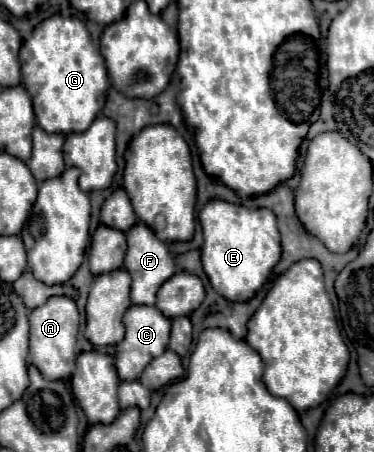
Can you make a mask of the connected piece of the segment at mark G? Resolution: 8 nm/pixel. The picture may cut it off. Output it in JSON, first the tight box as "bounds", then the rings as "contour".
{"bounds":[20,16,110,134],"contour":[[[52,16],[44,22],[40,22],[32,36],[24,42],[20,50],[20,62],[22,62],[22,80],[26,90],[32,96],[34,102],[34,114],[36,123],[46,132],[58,132],[58,134],[70,134],[70,132],[84,132],[90,126],[90,120],[100,114],[100,110],[106,104],[110,80],[106,72],[106,64],[102,60],[102,54],[90,40],[90,32],[86,26],[75,17]]]}

